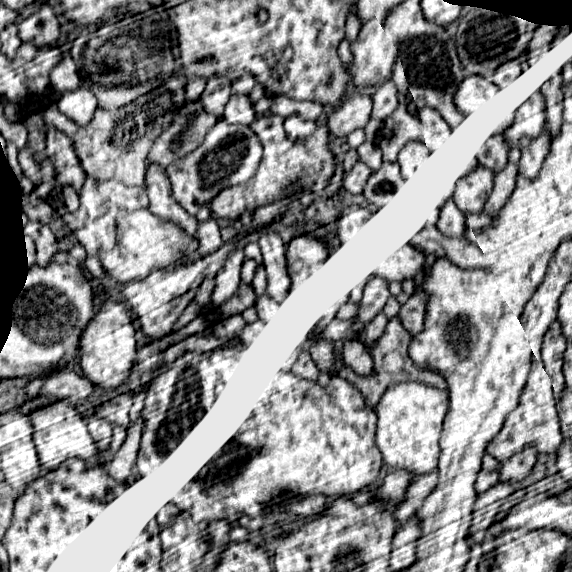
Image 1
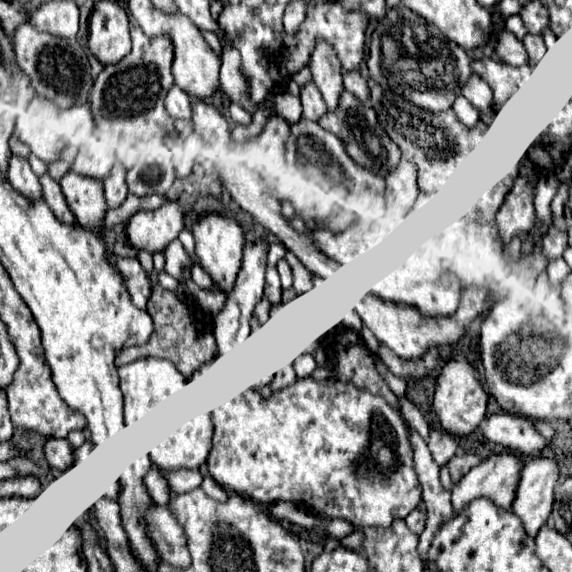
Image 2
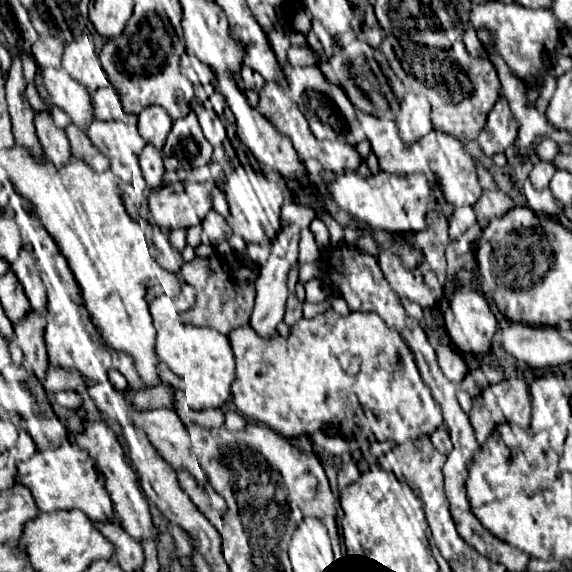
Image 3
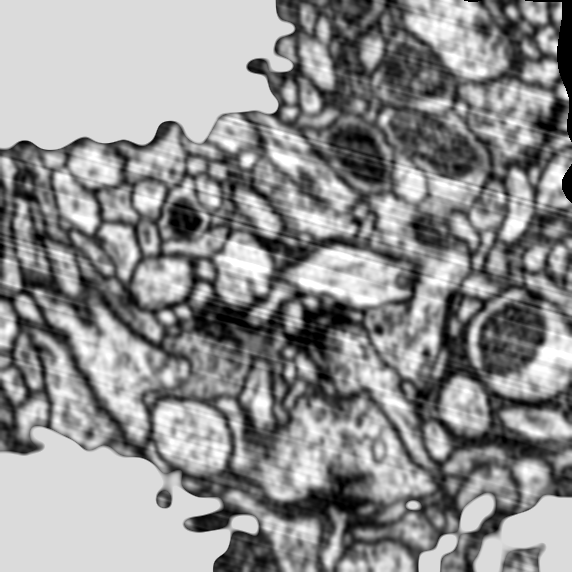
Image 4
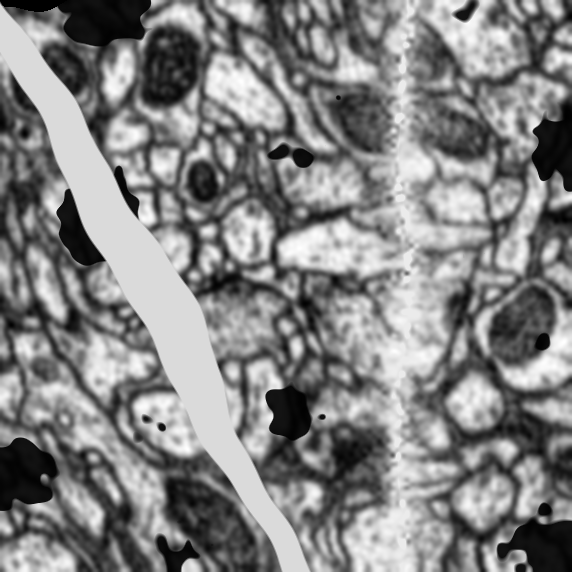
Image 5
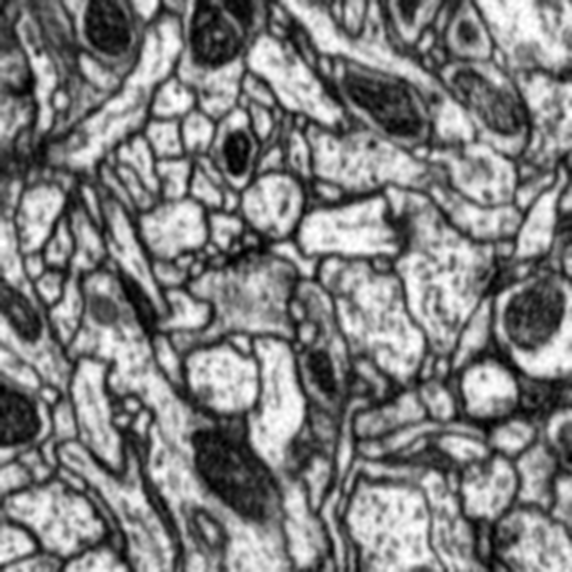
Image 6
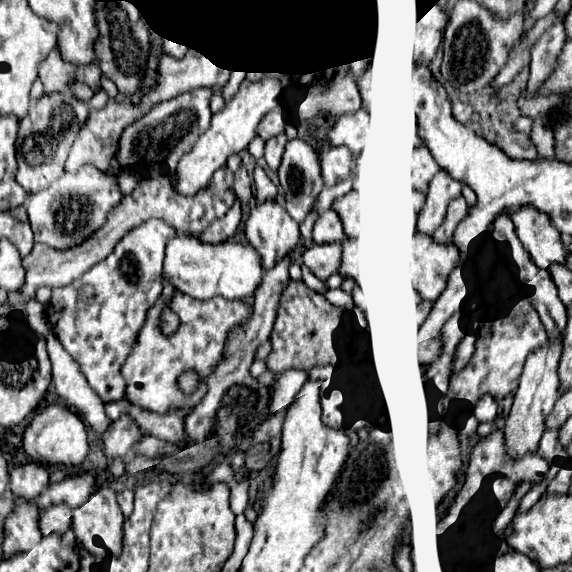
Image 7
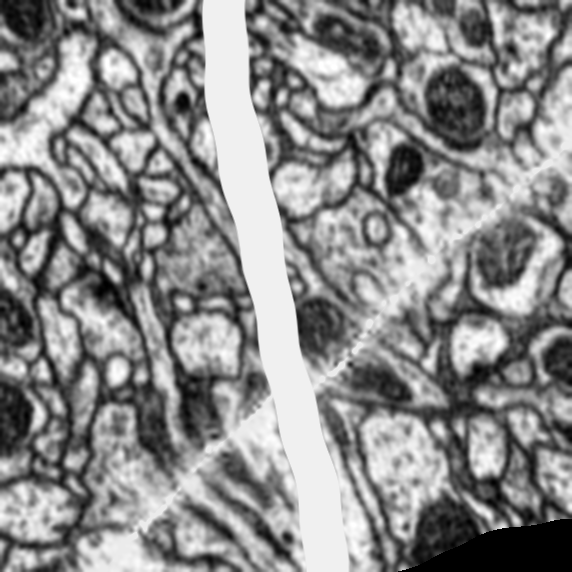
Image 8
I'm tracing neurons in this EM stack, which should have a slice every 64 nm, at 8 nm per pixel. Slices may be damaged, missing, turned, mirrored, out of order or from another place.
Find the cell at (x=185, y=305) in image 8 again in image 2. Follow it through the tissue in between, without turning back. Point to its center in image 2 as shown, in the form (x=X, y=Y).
(x=333, y=447)

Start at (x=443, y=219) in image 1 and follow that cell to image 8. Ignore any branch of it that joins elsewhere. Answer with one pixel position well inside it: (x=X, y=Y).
(x=158, y=164)

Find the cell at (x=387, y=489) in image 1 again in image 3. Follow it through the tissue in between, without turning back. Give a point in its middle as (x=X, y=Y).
(x=213, y=418)

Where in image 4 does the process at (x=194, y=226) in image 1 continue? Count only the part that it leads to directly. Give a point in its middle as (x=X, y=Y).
(x=408, y=183)

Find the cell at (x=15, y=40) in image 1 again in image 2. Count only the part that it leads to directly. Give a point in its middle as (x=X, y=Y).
(x=536, y=51)

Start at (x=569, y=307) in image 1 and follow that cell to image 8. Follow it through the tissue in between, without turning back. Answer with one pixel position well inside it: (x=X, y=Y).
(x=12, y=188)

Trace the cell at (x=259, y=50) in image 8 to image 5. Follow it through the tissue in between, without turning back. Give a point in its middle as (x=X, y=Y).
(x=212, y=113)

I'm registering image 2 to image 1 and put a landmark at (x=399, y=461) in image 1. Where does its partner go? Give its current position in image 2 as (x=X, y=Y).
(x=185, y=460)

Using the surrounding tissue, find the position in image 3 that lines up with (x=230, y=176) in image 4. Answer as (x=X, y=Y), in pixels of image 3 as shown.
(x=235, y=104)

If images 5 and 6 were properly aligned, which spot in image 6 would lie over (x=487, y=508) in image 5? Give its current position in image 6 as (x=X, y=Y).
(x=498, y=484)

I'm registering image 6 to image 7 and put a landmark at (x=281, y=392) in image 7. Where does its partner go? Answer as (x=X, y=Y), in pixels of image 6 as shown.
(x=273, y=357)

